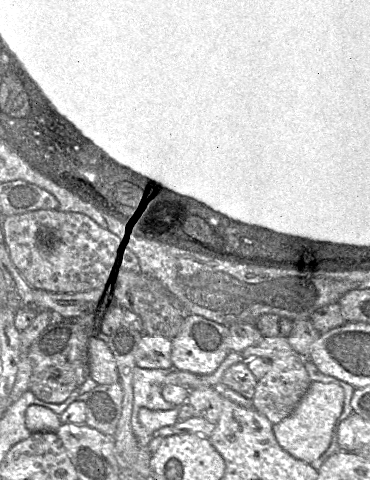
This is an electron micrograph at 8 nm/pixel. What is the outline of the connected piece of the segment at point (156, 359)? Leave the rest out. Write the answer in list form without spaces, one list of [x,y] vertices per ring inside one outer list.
[[[145,335],[137,345],[137,365],[143,369],[174,371],[172,339],[162,336]]]

